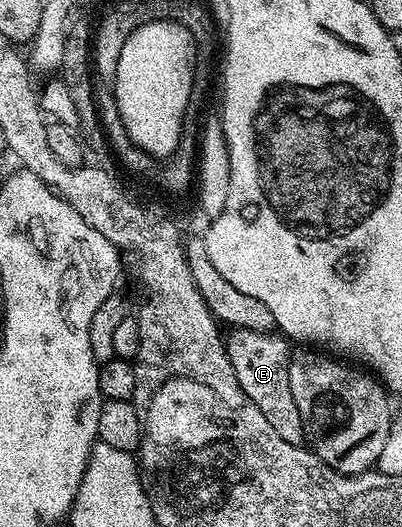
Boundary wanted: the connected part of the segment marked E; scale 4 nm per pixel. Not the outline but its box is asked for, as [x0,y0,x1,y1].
[226,328,304,445]

